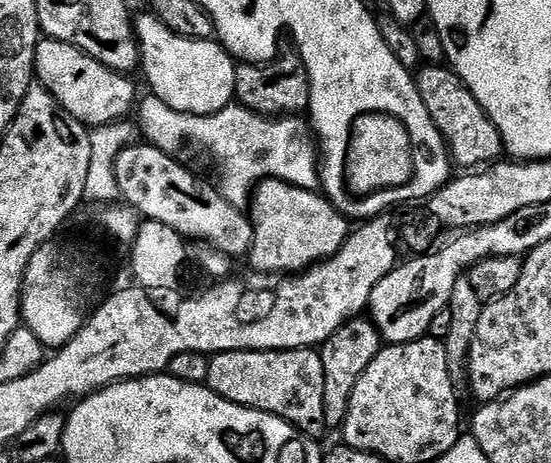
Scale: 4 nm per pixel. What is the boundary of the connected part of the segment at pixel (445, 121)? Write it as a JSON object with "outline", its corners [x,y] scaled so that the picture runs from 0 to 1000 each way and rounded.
{"outline":[[[766,138],[764,147],[755,151],[753,173],[760,205],[768,214],[768,231],[782,240],[782,257],[789,257],[789,274],[797,274],[804,292],[824,359],[837,363],[838,356],[844,363],[838,367],[866,369],[911,346],[917,313],[898,266],[891,266],[877,231],[869,231],[862,205],[855,205],[840,171],[833,171],[833,162],[822,156],[813,138]]]}

